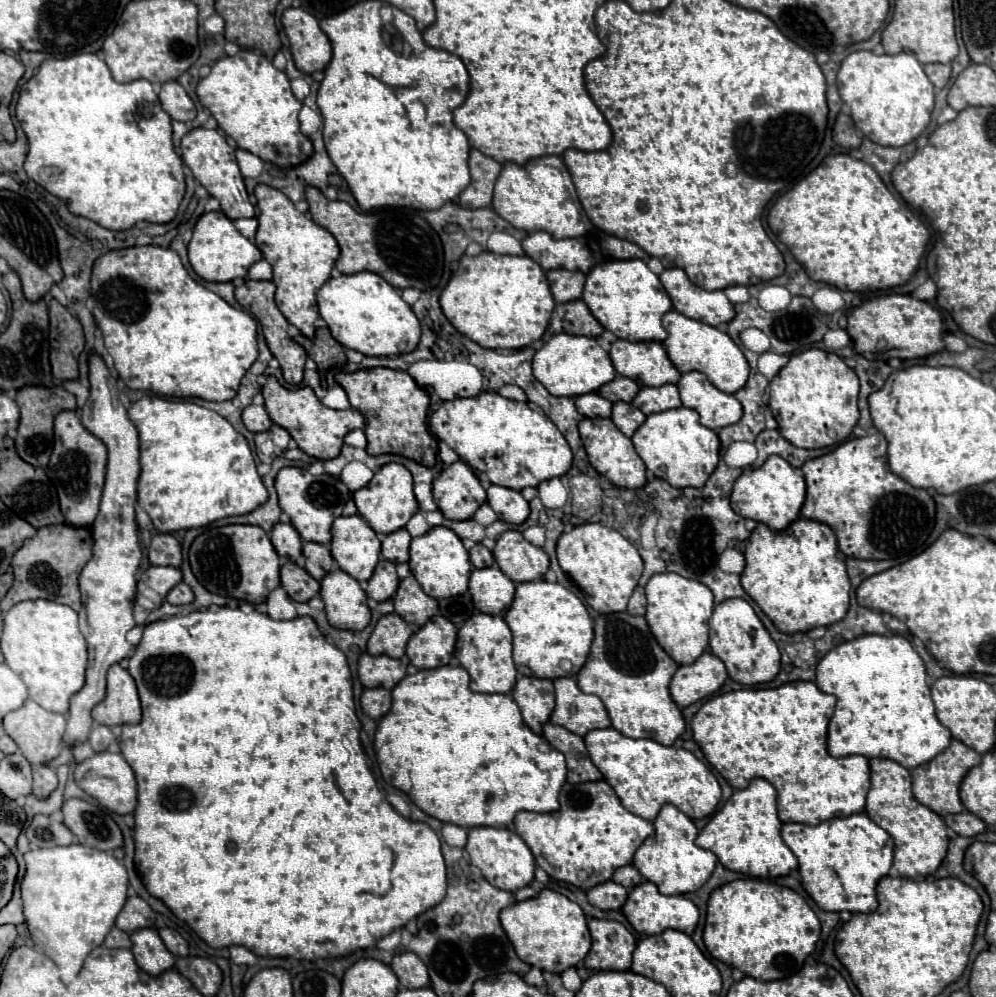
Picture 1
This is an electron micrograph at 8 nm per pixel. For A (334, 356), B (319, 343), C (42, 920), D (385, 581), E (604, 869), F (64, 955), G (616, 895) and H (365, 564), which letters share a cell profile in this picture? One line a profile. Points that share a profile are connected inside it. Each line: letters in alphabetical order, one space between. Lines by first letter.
A B
C F
D
E
G
H

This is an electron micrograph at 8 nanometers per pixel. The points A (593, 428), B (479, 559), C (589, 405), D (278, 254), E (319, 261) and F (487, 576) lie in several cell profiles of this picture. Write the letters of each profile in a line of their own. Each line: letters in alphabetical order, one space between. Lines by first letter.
A
B
C
D E
F

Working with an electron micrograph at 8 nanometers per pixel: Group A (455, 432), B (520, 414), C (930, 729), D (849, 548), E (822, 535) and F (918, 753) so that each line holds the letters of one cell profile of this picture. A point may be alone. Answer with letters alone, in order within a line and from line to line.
A B
C F
D
E

